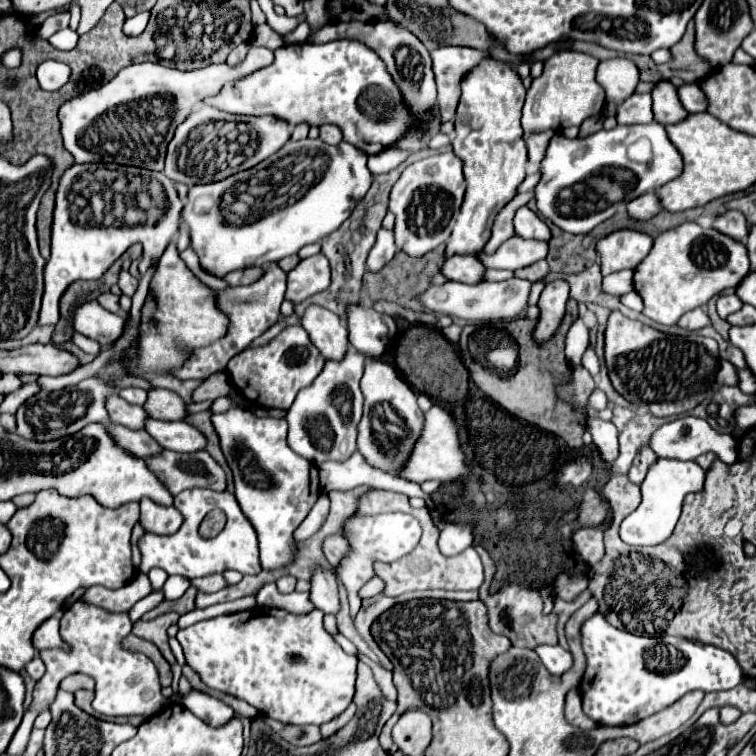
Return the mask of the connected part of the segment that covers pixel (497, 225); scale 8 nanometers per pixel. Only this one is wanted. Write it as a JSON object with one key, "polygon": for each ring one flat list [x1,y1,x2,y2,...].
{"polygon":[[534,192,514,196,514,200,510,200,508,206,504,206,504,210,498,212,498,216,496,216,496,220,494,220,494,226,492,226,492,236,490,236,490,240,486,242,484,250,494,252,494,250,498,248,498,244,502,244,502,240,506,240,506,236,514,236,514,228,512,228,514,212,516,212,520,206,526,206,526,202,528,202,530,198,534,198]]}

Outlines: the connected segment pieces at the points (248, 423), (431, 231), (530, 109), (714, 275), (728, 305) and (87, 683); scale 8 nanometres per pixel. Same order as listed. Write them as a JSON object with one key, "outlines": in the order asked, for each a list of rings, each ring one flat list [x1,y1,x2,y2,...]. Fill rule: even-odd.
{"outlines":[[[238,408,214,414,210,420,218,432,220,448,234,476,236,500,258,532,262,568,274,570,288,564,296,552,292,534,320,496,316,466,288,446,286,420,260,418,250,410]],[[442,152,410,164,390,194,390,210,396,214,394,234,398,250,410,256,424,256,444,244,450,238,460,214,464,188,466,182,462,174,462,160,454,152]],[[562,50,550,56,544,64,542,76,534,78,526,102,522,108,522,128,524,134,532,134,538,130,562,130,568,126,580,126,584,118,600,114,606,102,604,88,596,82,596,66,598,60,584,52]],[[684,222,662,232,636,270,634,286,644,298,644,314,660,324,676,324,678,318,698,306,704,306,724,288,736,288,750,272,746,246,714,228,702,228,694,222]],[[730,294,730,296,720,296,716,304,718,304,718,316,720,316,720,318,726,318,728,314,738,312,738,310,742,308,742,300,740,300,736,294]],[[70,674,70,676,66,676,66,678,60,682,60,686,62,686,64,690,68,690,68,692,76,692,76,690,80,690,80,688,94,690,94,680,92,680,90,676,86,676,86,674]]]}

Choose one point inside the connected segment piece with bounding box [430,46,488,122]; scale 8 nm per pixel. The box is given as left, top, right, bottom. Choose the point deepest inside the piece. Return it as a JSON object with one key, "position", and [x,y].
{"position":[450,63]}

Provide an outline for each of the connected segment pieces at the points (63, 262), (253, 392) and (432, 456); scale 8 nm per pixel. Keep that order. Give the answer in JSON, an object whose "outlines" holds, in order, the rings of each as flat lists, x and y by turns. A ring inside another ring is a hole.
{"outlines":[[[74,164,70,166,58,184,56,192,56,206,54,206,54,222,52,222,52,256,46,262,44,268,44,298,42,298,42,310,40,310,40,326,46,324,56,324,58,322,58,302,62,292,70,286,74,280,98,280,132,244,140,242,143,246,143,258,141,267,138,267,140,274,146,273,150,262,154,258,160,258,160,254,166,250,168,242,174,238,178,230,178,218,180,218,182,202,176,194,176,184,166,178,162,172,148,172,142,168,124,168,116,164],[98,170,114,170,114,172,126,172,134,176,144,176,148,180,158,180,164,192,166,200,166,210,164,214,154,222,154,224,136,224,136,226,122,226,122,228,106,228,106,226,86,226,76,220,76,212,72,210,76,204,74,200,78,198,78,182,84,174,94,174]],[[286,326,266,346,246,348,238,356,234,356,226,366,226,372,230,374,234,388,252,404,288,410,296,394,302,388,310,386,312,380,322,372,322,368,324,358,318,352,318,348,310,342,306,330,302,326]],[[434,404,430,410,424,412,424,426,422,426,420,438,416,440,406,464,396,474,410,482,424,482,424,480,448,482,448,480,458,480,458,478,468,476,464,454,462,454,460,442,458,442,456,422,448,414,448,410]]]}

